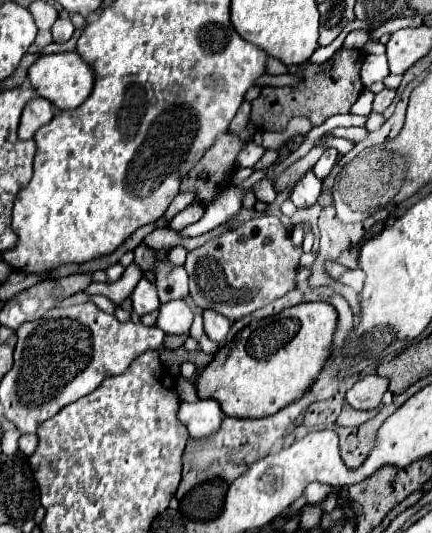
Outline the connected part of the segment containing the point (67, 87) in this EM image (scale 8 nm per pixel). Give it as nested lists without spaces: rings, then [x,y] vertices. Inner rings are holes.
[[[64,52],[64,54],[48,54],[40,56],[30,68],[28,68],[28,80],[38,96],[50,100],[58,110],[72,110],[78,108],[92,92],[94,86],[94,72],[88,64],[76,54],[76,52]]]

